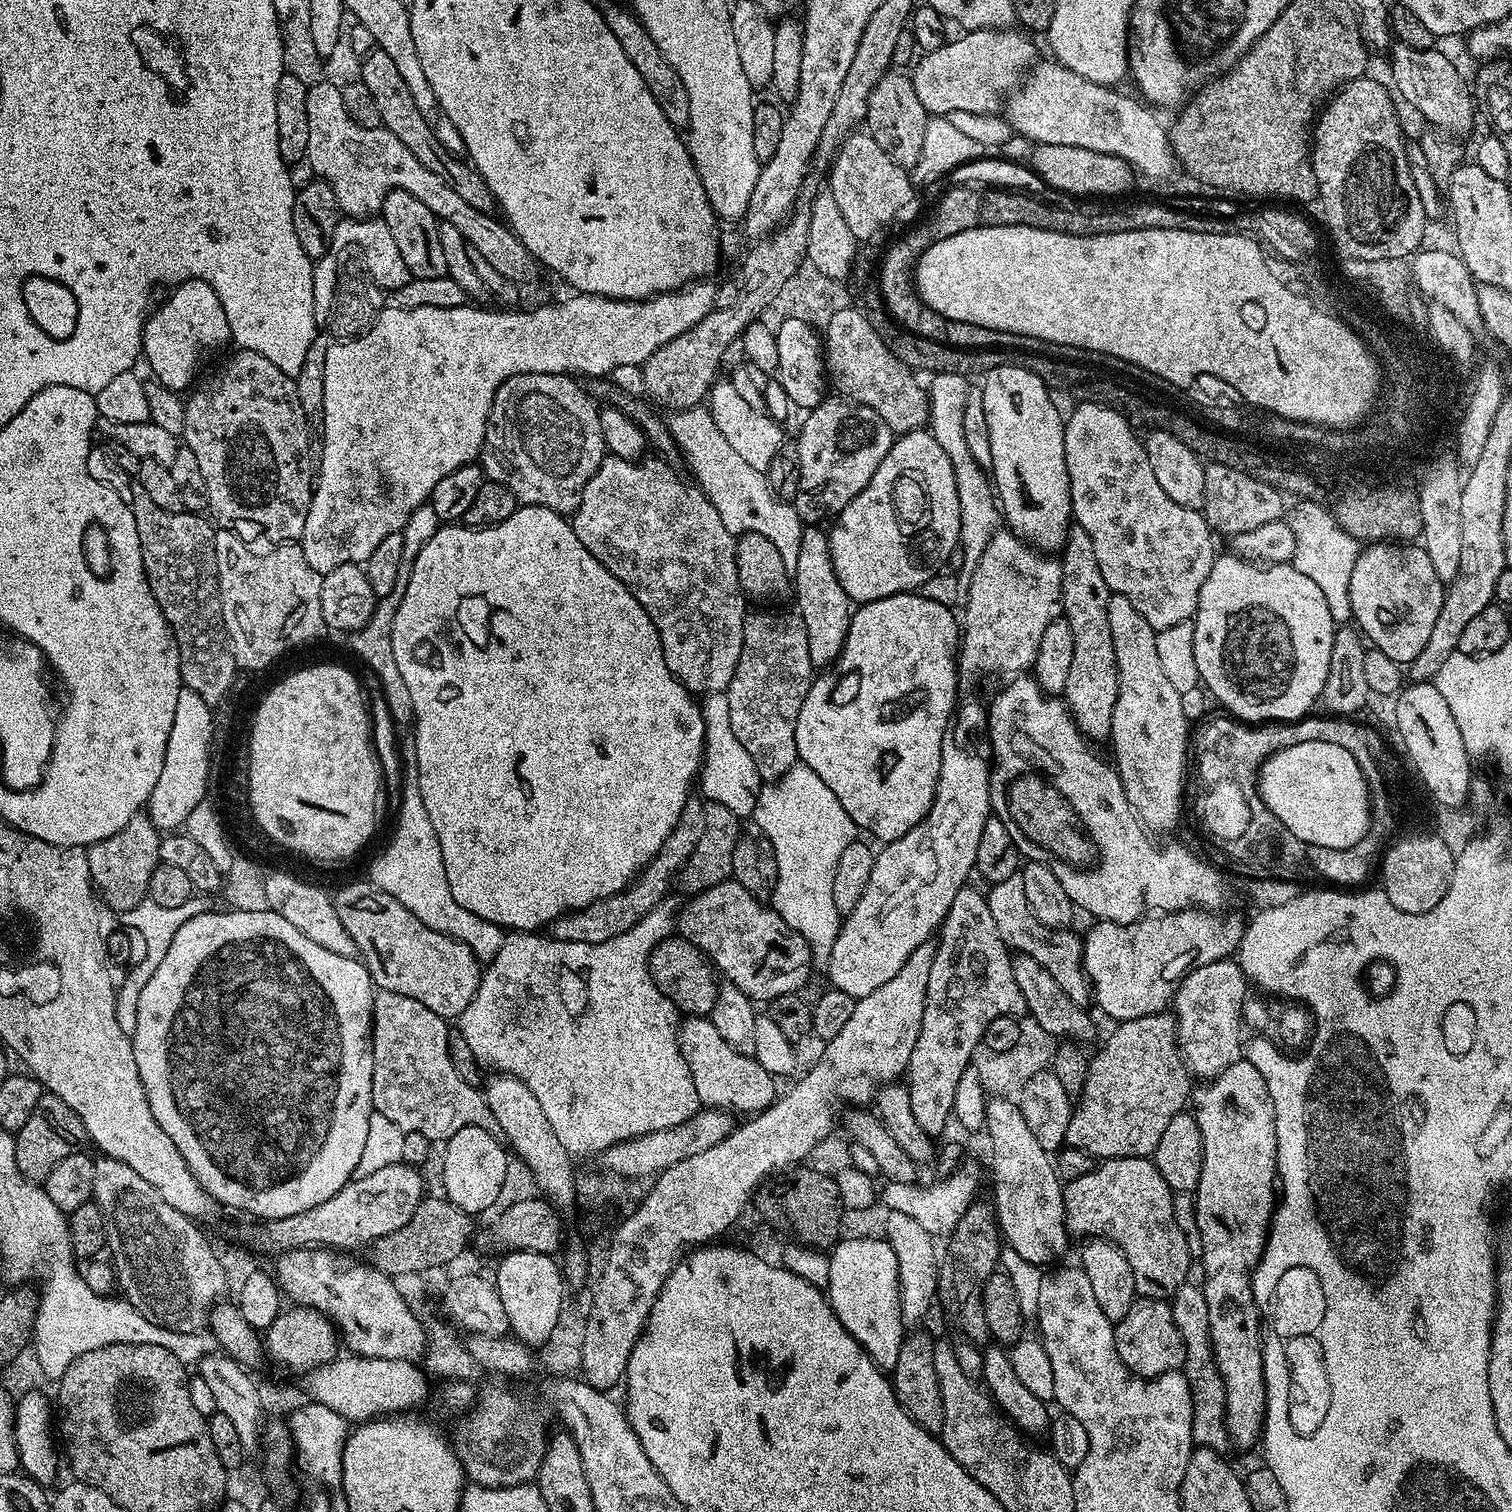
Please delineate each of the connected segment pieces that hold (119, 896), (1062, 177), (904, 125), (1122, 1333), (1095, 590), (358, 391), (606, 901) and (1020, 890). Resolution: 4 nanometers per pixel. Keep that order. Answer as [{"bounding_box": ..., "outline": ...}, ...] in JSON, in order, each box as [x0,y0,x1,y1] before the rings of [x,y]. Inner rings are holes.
[{"bounding_box":[87,814,162,914],"outline":[[[138,814],[110,838],[91,845],[87,849],[88,869],[92,875],[92,887],[96,889],[101,901],[117,914],[134,910],[148,895],[150,874],[154,874],[160,863],[160,841],[162,833],[154,826],[147,814]]]},{"bounding_box":[1030,144,1134,196],"outline":[[[1037,144],[1032,148],[1030,167],[1049,189],[1069,192],[1072,196],[1120,196],[1132,184],[1134,169],[1122,158],[1078,149],[1076,146]]]},{"bounding_box":[866,70,930,170],"outline":[[[889,70],[874,86],[868,103],[866,131],[868,135],[890,154],[895,164],[905,170],[911,170],[922,158],[922,138],[926,138],[926,126],[930,113],[918,102],[918,94],[914,94],[911,75],[904,76],[897,70]]]},{"bounding_box":[1114,1297,1186,1376],"outline":[[[1139,1297],[1132,1301],[1130,1310],[1126,1310],[1126,1318],[1115,1321],[1114,1327],[1118,1358],[1122,1358],[1125,1366],[1136,1376],[1161,1376],[1183,1369],[1186,1346],[1182,1334],[1178,1334],[1178,1326],[1174,1326],[1172,1306],[1168,1300]]]},{"bounding_box":[1060,526,1118,742],"outline":[[[1078,526],[1069,527],[1060,569],[1064,591],[1062,616],[1068,621],[1070,634],[1074,634],[1074,658],[1062,699],[1072,713],[1072,721],[1085,738],[1092,742],[1107,741],[1112,735],[1114,702],[1118,698],[1118,666],[1108,621],[1110,593],[1106,578],[1102,578],[1102,570],[1098,567],[1098,558],[1094,558],[1094,542],[1086,530]]]},{"bounding_box":[299,278,716,574],"outline":[[[696,278],[692,283],[684,285],[683,288],[677,288],[674,292],[658,292],[655,296],[646,300],[615,300],[609,296],[590,296],[587,294],[572,294],[569,300],[564,300],[561,304],[544,304],[541,308],[532,308],[529,312],[491,312],[488,308],[471,308],[465,306],[463,308],[439,308],[438,306],[418,306],[417,308],[401,308],[399,306],[388,306],[380,312],[377,319],[369,326],[366,332],[362,332],[355,338],[344,338],[339,342],[332,342],[324,349],[324,422],[322,431],[324,431],[324,445],[318,448],[318,475],[314,480],[312,489],[312,501],[310,502],[310,510],[306,514],[306,526],[302,530],[299,538],[300,549],[306,554],[306,562],[310,562],[310,566],[315,572],[325,574],[334,570],[335,567],[343,566],[347,563],[363,565],[365,560],[370,558],[370,554],[374,554],[374,546],[378,546],[378,542],[382,542],[382,538],[387,538],[389,534],[395,532],[403,532],[406,522],[410,518],[410,514],[414,514],[414,510],[418,510],[418,506],[429,503],[434,486],[438,486],[438,482],[442,482],[442,478],[446,478],[446,474],[450,474],[450,470],[458,470],[458,466],[466,466],[473,463],[484,450],[484,435],[486,434],[486,426],[488,425],[488,415],[492,409],[494,402],[494,394],[498,390],[498,386],[502,386],[502,382],[506,382],[510,378],[514,378],[518,374],[572,374],[575,368],[580,364],[581,372],[591,378],[604,378],[615,368],[632,368],[635,366],[643,366],[650,358],[650,354],[654,354],[654,350],[658,350],[662,346],[666,346],[666,342],[670,342],[674,338],[678,338],[678,334],[682,334],[686,330],[690,330],[690,326],[694,326],[698,322],[702,322],[702,318],[706,318],[706,314],[716,307],[716,284],[708,278]]]},{"bounding_box":[550,798,705,942],"outline":[[[689,798],[682,814],[678,818],[678,826],[674,826],[672,833],[666,838],[662,850],[654,854],[650,863],[640,871],[635,880],[623,888],[618,894],[606,896],[590,906],[581,908],[578,912],[568,912],[565,916],[557,918],[550,925],[550,935],[553,940],[562,942],[610,942],[610,938],[618,938],[618,934],[626,934],[630,926],[638,926],[650,910],[664,903],[669,895],[668,887],[673,887],[676,876],[684,869],[688,859],[694,854],[698,846],[698,838],[702,838],[704,825],[705,801],[700,798]],[[668,892],[668,893],[667,893]]]},{"bounding_box":[986,874,1090,1005],"outline":[[[1020,874],[1006,878],[1006,882],[991,885],[986,895],[990,914],[994,914],[994,926],[998,926],[998,934],[1002,934],[1009,949],[1021,956],[1034,958],[1034,962],[1042,962],[1042,966],[1046,966],[1046,970],[1054,974],[1054,982],[1062,986],[1062,990],[1075,1004],[1087,1005],[1090,1000],[1090,985],[1088,977],[1084,975],[1084,946],[1081,937],[1075,936],[1072,930],[1048,928],[1032,916]]]}]

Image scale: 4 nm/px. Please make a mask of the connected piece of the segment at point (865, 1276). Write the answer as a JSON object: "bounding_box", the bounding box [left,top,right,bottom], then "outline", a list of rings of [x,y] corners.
{"bounding_box":[826,1238,906,1370],"outline":[[[841,1238],[832,1245],[827,1258],[830,1262],[830,1282],[826,1295],[838,1322],[842,1322],[842,1326],[864,1347],[864,1353],[876,1365],[885,1370],[892,1369],[898,1362],[898,1350],[902,1350],[906,1327],[900,1305],[898,1259],[890,1242],[878,1238]]]}

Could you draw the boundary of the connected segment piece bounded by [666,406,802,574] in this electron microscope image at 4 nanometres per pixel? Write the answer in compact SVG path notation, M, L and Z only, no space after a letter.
M707 407L682 408L667 417L668 433L676 442L684 460L692 470L691 479L695 481L704 497L718 510L726 530L734 534L754 531L770 538L775 549L782 554L783 565L791 574L798 566L798 550L802 521L795 507L787 500L780 500L772 492L768 477L763 472L754 470L726 442L726 437L718 430L714 418Z

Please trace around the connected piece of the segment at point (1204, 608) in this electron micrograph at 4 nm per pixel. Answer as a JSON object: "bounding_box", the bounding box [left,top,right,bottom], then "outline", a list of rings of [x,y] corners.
{"bounding_box":[1192,554,1337,722],"outline":[[[1235,554],[1217,555],[1210,566],[1210,574],[1206,574],[1206,582],[1202,582],[1202,590],[1198,594],[1196,615],[1192,620],[1194,626],[1194,666],[1198,666],[1200,684],[1210,693],[1211,699],[1229,708],[1231,715],[1241,722],[1289,722],[1301,720],[1313,711],[1312,708],[1323,697],[1326,686],[1326,674],[1330,674],[1330,646],[1334,646],[1334,634],[1337,623],[1332,619],[1330,606],[1326,606],[1326,594],[1316,585],[1314,578],[1306,578],[1291,563],[1266,564],[1261,566],[1251,560],[1244,560]]]}

